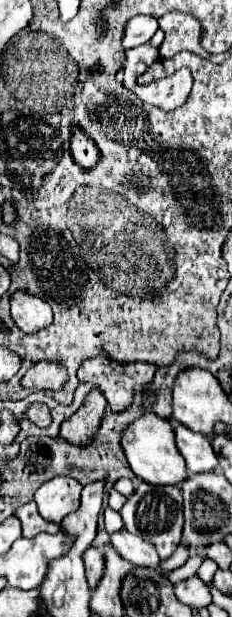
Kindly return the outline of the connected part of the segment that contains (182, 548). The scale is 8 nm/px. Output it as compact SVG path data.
M180 544L176 550L174 550L174 554L170 556L170 560L166 562L162 562L162 574L166 574L166 572L170 572L170 570L174 570L174 568L178 568L178 566L182 566L186 560L188 560L188 556L190 556L190 548L186 546L186 544Z

